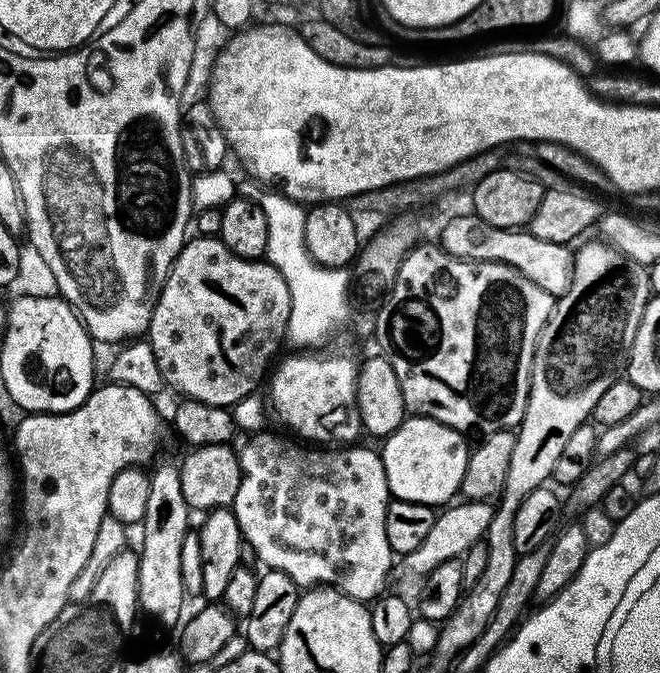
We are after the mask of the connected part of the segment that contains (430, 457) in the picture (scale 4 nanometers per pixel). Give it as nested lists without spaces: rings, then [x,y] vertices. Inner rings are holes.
[[[409,415],[403,426],[383,441],[382,459],[389,493],[398,500],[422,502],[433,506],[447,505],[459,493],[462,474],[466,474],[470,444],[464,440],[467,439],[461,433],[455,432],[450,426],[439,424],[437,420],[431,420],[428,416]]]

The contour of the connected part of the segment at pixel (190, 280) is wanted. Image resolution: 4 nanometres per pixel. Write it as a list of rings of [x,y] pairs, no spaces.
[[[197,235],[195,239],[189,239],[185,243],[177,254],[176,260],[172,263],[172,268],[168,272],[166,282],[160,291],[160,297],[156,299],[156,305],[148,323],[146,339],[149,346],[154,350],[154,358],[158,358],[158,370],[169,389],[172,387],[174,391],[181,392],[179,394],[181,397],[189,400],[197,400],[203,404],[213,404],[219,408],[231,409],[240,399],[255,393],[263,380],[265,383],[270,372],[270,365],[273,363],[272,355],[279,350],[280,343],[282,345],[285,343],[288,323],[290,322],[290,290],[286,286],[282,274],[278,274],[278,270],[273,264],[267,263],[263,259],[244,260],[242,257],[234,255],[215,235]]]

